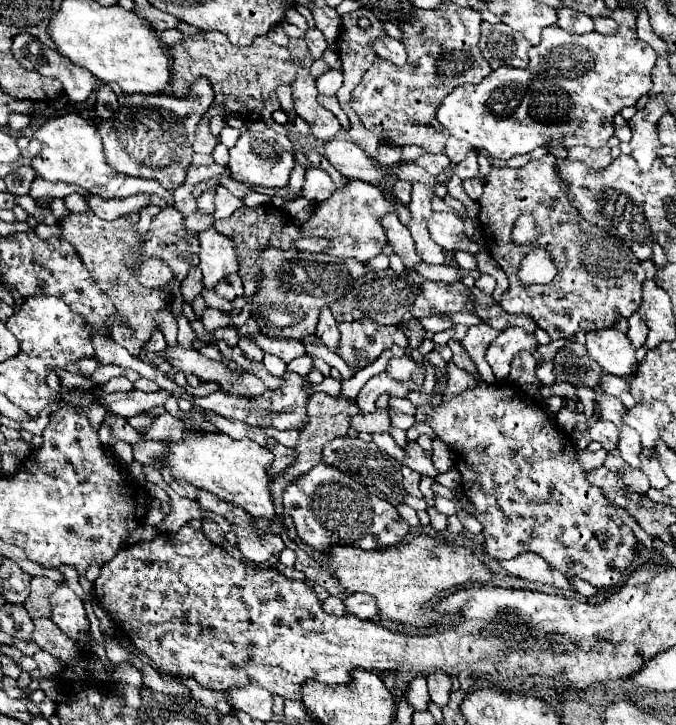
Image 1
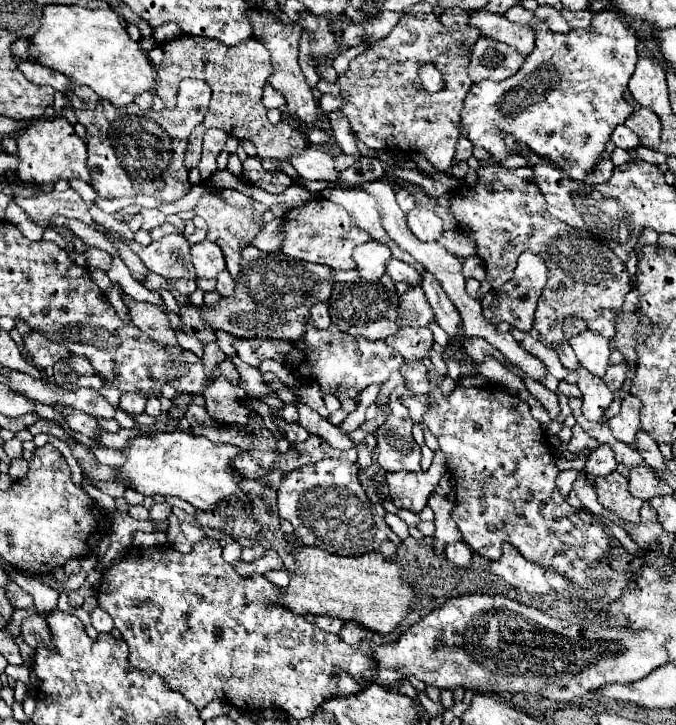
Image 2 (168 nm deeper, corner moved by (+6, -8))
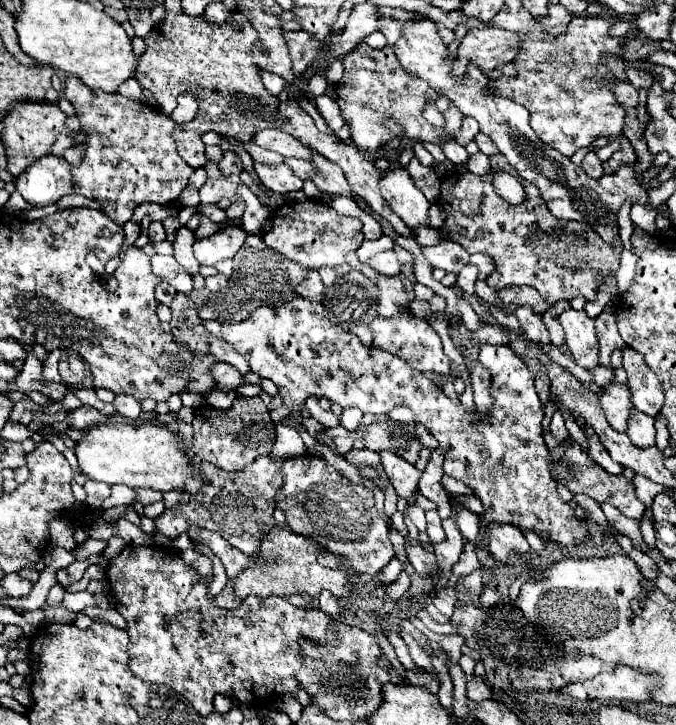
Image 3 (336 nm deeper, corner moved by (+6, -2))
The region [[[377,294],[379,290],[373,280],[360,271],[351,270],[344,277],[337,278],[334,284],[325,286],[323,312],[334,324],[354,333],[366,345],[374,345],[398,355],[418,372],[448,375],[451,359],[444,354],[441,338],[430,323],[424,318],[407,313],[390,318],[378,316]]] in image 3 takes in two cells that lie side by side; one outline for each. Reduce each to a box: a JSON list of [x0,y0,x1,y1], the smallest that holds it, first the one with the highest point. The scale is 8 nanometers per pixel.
[[323,270,379,345],[369,313,451,375]]

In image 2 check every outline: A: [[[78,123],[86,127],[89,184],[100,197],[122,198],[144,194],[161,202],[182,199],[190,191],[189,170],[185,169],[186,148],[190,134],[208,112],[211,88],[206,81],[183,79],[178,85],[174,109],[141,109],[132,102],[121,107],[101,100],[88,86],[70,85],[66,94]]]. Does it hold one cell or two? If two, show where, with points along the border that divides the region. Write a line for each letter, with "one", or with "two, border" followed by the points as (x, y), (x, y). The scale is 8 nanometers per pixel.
A: one

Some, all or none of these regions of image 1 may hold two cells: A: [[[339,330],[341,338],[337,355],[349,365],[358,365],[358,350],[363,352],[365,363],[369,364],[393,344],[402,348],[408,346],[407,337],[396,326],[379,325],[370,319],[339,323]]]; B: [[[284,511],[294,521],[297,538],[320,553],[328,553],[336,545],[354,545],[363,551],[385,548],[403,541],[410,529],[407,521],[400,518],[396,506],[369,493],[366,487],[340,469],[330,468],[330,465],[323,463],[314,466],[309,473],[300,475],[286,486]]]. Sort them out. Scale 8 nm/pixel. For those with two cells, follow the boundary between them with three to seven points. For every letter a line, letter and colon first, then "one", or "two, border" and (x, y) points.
A: one
B: one

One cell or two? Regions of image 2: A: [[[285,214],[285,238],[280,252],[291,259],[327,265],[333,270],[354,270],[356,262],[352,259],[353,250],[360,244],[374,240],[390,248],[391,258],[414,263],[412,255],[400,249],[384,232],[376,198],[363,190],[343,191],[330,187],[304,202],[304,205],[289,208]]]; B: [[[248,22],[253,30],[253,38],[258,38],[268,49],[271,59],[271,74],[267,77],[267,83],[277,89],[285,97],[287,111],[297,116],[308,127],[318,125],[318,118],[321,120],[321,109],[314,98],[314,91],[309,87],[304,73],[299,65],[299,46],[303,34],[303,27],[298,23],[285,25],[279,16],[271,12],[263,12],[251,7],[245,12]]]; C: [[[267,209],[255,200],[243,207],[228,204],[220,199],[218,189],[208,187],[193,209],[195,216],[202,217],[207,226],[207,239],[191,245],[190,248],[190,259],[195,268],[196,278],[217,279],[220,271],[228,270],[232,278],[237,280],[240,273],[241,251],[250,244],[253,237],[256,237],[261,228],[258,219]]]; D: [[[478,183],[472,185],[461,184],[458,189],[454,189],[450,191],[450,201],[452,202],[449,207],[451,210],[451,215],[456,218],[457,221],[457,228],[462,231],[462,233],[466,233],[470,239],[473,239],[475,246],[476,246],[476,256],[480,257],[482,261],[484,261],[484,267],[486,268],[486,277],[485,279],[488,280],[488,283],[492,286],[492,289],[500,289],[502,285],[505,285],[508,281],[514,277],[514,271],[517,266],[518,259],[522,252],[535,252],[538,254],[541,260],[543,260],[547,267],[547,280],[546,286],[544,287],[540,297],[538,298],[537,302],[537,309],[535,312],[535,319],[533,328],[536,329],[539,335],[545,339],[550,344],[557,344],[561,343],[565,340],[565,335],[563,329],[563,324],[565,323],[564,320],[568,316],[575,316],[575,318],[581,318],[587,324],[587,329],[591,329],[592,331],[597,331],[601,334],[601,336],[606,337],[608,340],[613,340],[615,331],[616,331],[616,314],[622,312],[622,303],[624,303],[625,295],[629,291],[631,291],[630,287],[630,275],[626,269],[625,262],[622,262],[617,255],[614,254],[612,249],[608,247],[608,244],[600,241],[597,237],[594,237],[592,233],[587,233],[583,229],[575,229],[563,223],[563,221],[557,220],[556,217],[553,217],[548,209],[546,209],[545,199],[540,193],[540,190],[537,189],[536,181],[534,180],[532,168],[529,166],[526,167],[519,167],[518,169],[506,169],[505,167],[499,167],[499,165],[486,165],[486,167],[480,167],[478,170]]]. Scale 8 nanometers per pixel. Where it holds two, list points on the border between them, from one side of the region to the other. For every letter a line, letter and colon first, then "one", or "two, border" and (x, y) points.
A: two, border (319, 194), (339, 204), (347, 212), (350, 219), (371, 239)
B: one
C: two, border (207, 237), (215, 242), (222, 251), (227, 269)
D: one

